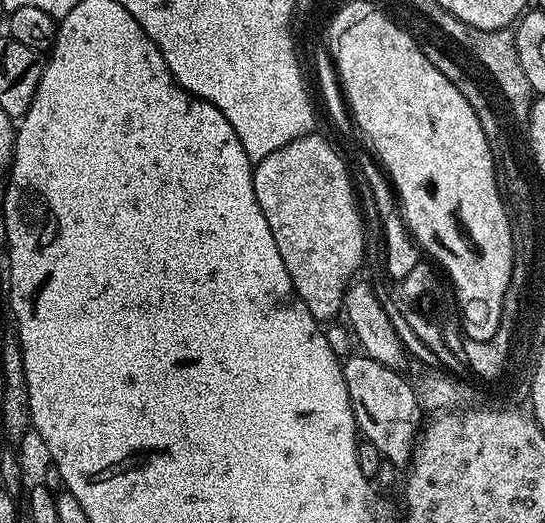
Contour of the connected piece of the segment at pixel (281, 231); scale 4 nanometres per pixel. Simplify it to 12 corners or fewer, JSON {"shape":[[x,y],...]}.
{"shape":[[318,133],[253,164],[308,313],[343,314],[366,253],[355,180]]}

